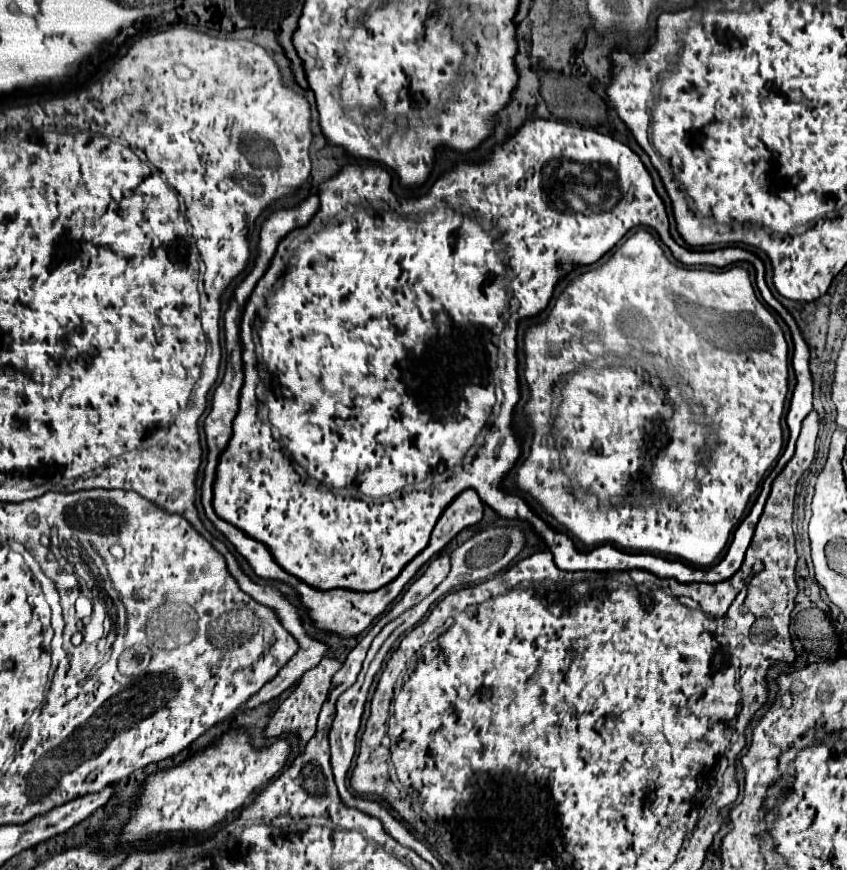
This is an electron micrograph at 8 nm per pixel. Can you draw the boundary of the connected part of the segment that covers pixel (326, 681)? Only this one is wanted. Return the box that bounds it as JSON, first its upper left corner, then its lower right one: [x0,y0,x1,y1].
[266,658,336,744]

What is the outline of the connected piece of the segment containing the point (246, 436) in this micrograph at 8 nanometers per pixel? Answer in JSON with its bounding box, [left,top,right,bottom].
[212,120,814,592]

